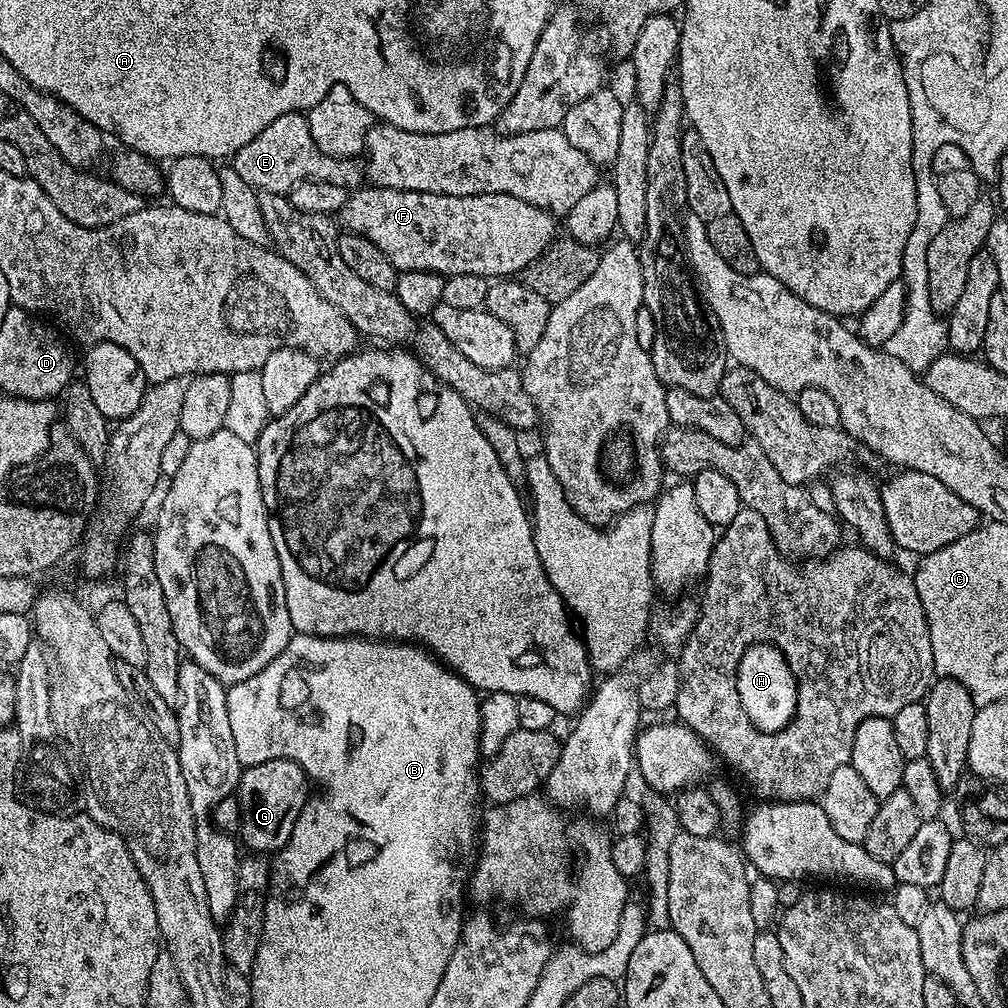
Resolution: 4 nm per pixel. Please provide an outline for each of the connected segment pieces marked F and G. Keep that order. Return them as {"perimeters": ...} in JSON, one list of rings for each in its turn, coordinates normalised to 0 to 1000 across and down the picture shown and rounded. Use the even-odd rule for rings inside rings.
{"perimeters":[[[[372,185],[352,188],[335,211],[335,222],[341,230],[367,236],[367,240],[371,240],[371,244],[375,244],[375,248],[379,248],[379,252],[383,252],[383,256],[387,256],[397,270],[419,268],[433,270],[441,276],[450,272],[474,272],[481,276],[511,275],[548,241],[553,233],[552,218],[549,211],[539,210],[534,204],[526,204],[526,200],[518,200],[518,196],[510,196],[506,192],[443,194]]],[[[282,750],[243,761],[238,768],[238,780],[232,787],[238,796],[237,836],[250,847],[273,847],[282,841],[292,823],[292,815],[296,815],[308,793],[306,778],[308,771],[302,761]]]]}

